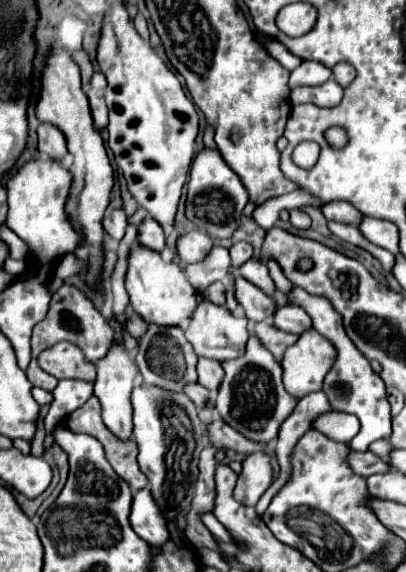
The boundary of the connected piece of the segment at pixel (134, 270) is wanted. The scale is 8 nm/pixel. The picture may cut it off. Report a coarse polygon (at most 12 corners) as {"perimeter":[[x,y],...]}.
{"perimeter":[[135,245],[125,289],[147,323],[185,327],[197,291],[175,261]]}

